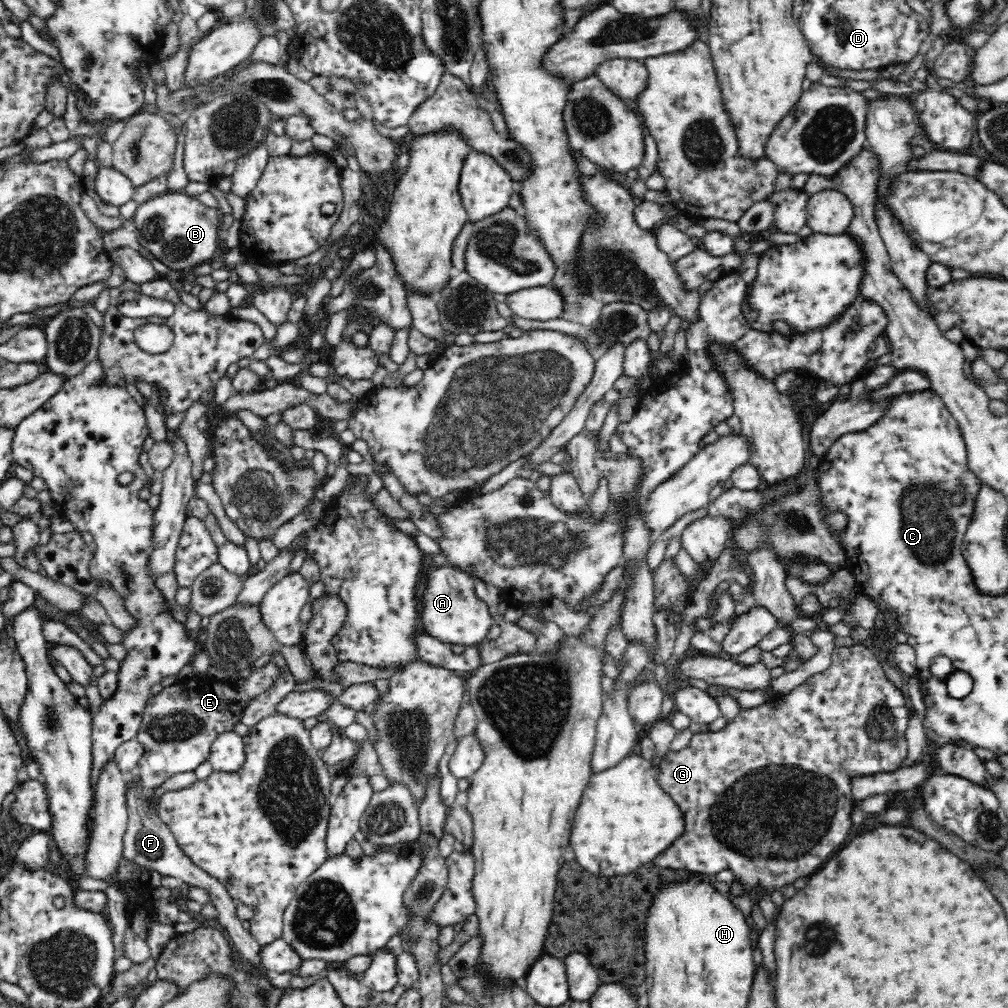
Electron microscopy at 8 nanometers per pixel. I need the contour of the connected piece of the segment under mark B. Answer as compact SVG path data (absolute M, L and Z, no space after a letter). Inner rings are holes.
M184 192L162 193L139 204L134 217L136 238L170 269L183 271L208 261L218 248L220 211Z

